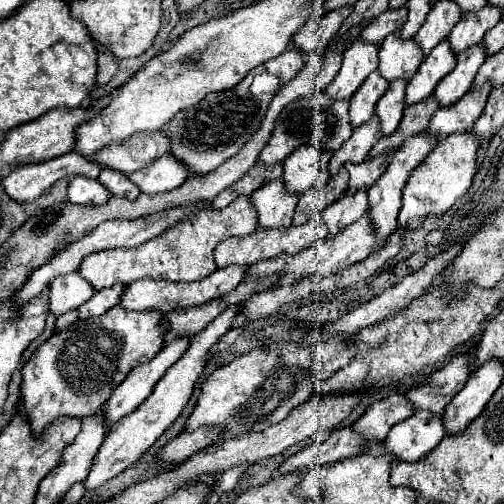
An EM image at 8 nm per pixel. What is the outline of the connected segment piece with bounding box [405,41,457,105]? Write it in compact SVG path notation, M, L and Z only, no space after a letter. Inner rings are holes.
M447 41L439 43L439 47L435 47L435 51L431 51L431 55L427 55L427 59L423 59L423 63L421 63L419 71L415 73L415 77L411 79L411 83L407 83L405 103L413 105L413 103L427 99L433 93L433 89L437 87L437 83L455 67L455 63L457 63L457 59L455 59L455 55L451 55Z

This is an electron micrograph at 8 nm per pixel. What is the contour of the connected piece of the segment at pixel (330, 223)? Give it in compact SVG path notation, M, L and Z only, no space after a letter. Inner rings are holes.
M359 191L359 195L343 195L343 199L335 201L335 205L327 207L327 211L323 213L325 225L329 229L327 239L331 235L335 237L341 229L361 219L365 211L367 211L367 193L365 191Z

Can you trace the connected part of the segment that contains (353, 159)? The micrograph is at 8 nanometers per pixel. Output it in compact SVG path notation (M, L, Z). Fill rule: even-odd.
M369 119L363 127L357 127L351 139L337 151L329 161L329 175L337 175L345 163L361 163L367 157L367 151L379 141L379 119Z

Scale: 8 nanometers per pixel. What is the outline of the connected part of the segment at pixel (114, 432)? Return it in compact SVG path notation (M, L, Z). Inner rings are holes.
M229 307L227 311L223 311L223 315L219 315L219 319L213 319L211 321L211 327L207 327L207 331L203 331L203 335L195 335L195 339L191 339L189 349L185 351L185 355L173 367L169 367L167 373L163 375L163 379L155 385L151 397L147 397L141 403L141 407L137 407L133 413L129 413L127 417L123 417L109 431L109 435L105 437L103 445L99 447L99 451L97 451L97 455L93 459L93 465L89 469L89 475L83 479L83 487L87 491L99 489L109 479L117 477L127 465L135 463L159 439L159 435L177 419L177 415L181 413L181 409L185 407L185 403L191 397L191 391L193 391L193 385L195 385L197 377L201 375L201 371L203 371L205 363L207 363L209 347L213 343L217 343L219 337L231 329L231 323L233 323L233 319L237 315L237 309L239 307Z

